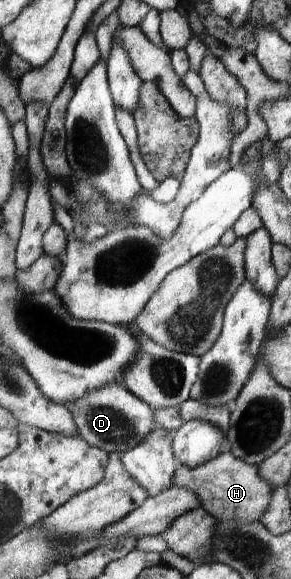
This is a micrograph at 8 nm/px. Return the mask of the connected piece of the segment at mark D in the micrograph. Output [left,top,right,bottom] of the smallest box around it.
[66,383,157,454]

